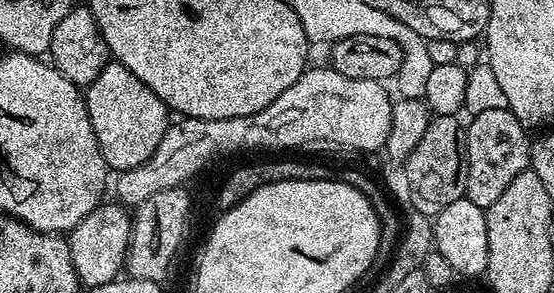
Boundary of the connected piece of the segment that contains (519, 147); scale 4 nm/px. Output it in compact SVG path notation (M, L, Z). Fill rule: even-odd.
M483 111L472 114L465 130L465 146L467 147L467 183L465 198L475 207L487 210L507 187L511 187L511 179L519 175L531 165L531 137L528 137L526 126L510 111Z

